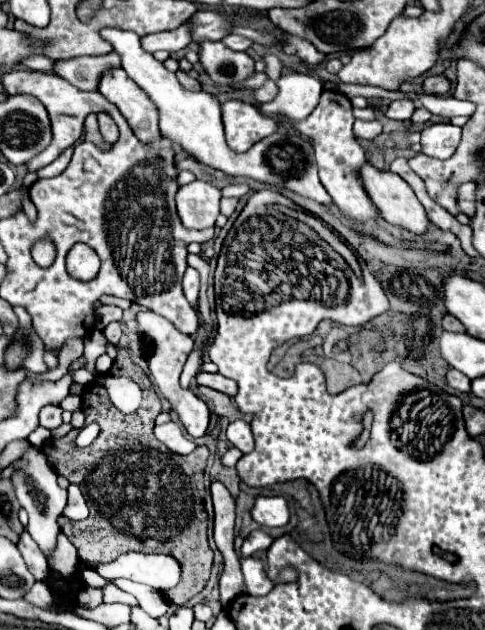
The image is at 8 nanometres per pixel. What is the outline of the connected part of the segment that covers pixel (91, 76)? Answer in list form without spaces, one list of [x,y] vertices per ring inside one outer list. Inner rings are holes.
[[[111,51],[101,57],[75,57],[57,61],[53,71],[81,91],[97,91],[101,75],[115,67],[121,67],[121,57]]]

